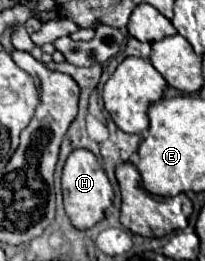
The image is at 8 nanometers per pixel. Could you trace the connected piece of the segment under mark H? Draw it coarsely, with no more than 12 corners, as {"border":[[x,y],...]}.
{"border":[[74,149],[62,169],[76,229],[104,217],[114,191],[96,155]]}

